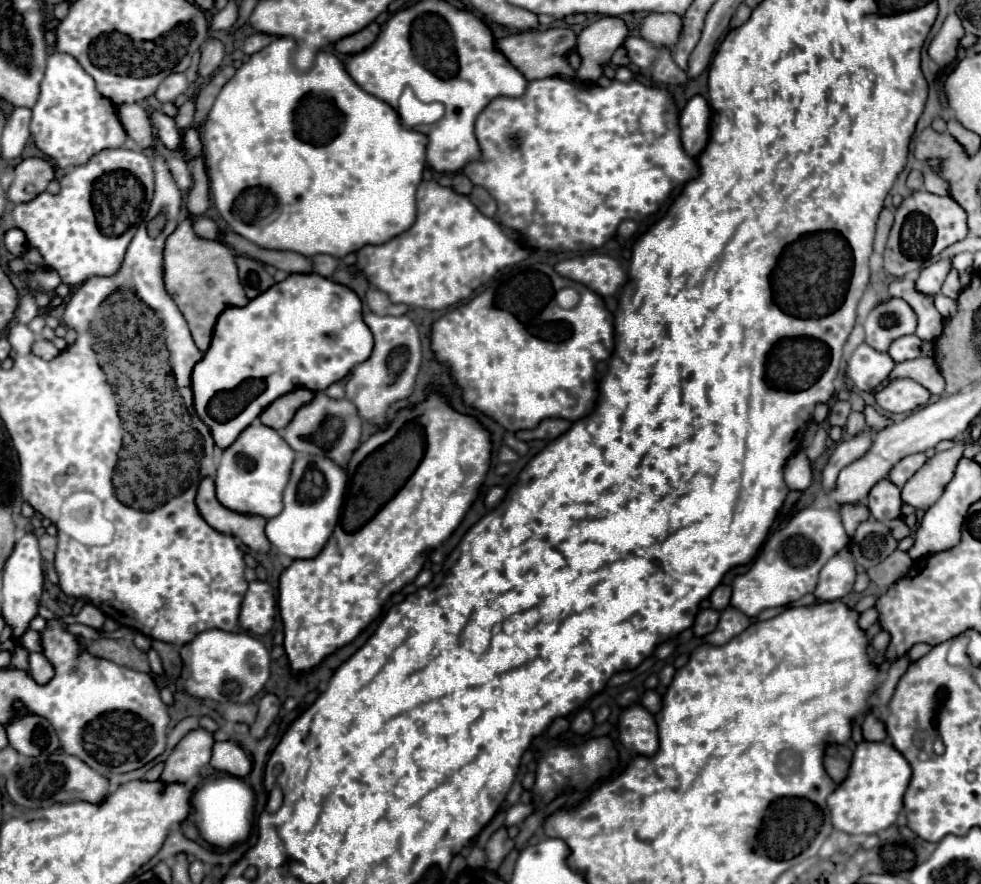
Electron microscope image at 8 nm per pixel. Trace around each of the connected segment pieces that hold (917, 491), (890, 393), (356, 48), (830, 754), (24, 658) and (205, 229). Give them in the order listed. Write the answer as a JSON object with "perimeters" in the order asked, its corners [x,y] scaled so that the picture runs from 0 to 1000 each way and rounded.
{"perimeters":[[[[975,499],[975,503],[966,510],[952,512],[919,551],[922,569],[932,571],[934,576],[946,576],[956,562],[962,558],[964,549],[972,540],[972,531],[983,512],[983,499]]],[[[907,429],[897,442],[893,442],[893,456],[907,467],[924,467],[942,460],[948,451],[948,442],[932,429]]],[[[377,26],[373,33],[347,44],[343,49],[343,58],[349,60],[349,62],[367,60],[369,55],[373,55],[373,53],[377,53],[381,49],[381,42],[385,42],[385,37],[387,37],[387,28],[385,26]]],[[[862,843],[856,845],[846,845],[840,856],[840,868],[842,874],[856,888],[864,879],[864,868],[869,861],[869,850]]],[[[18,730],[18,732],[12,736],[12,745],[10,745],[10,750],[6,752],[6,757],[27,757],[27,759],[29,759],[29,741],[31,741],[31,736]]],[[[200,245],[198,250],[198,264],[206,270],[224,270],[224,264],[222,264],[222,257],[216,248],[212,245]]]]}

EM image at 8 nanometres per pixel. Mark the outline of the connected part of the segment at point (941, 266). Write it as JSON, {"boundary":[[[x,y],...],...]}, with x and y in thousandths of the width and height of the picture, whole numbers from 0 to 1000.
{"boundary":[[[960,293],[960,295],[956,295],[956,298],[952,298],[952,300],[944,302],[944,304],[940,304],[940,309],[938,309],[936,318],[934,318],[934,327],[938,331],[944,331],[944,334],[958,331],[958,325],[960,325],[964,311],[968,309],[968,304],[970,304],[968,293]]]}

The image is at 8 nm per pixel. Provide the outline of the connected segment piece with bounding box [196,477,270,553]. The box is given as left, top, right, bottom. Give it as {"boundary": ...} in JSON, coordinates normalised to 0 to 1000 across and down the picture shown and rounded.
{"boundary":[[[210,540],[206,542],[200,560],[200,571],[204,583],[224,603],[232,603],[243,607],[249,617],[253,617],[259,623],[273,626],[275,623],[275,612],[271,612],[269,594],[271,587],[263,583],[251,583],[251,580],[241,580],[236,576],[230,576],[224,571],[220,564],[220,553],[218,553],[218,542]]]}

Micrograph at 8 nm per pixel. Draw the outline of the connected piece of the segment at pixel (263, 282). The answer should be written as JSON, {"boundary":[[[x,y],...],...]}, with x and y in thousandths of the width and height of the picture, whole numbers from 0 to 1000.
{"boundary":[[[241,291],[241,300],[243,300],[243,311],[245,311],[245,320],[253,334],[253,338],[263,336],[265,331],[269,331],[271,327],[275,327],[281,318],[277,311],[273,311],[273,307],[269,304],[267,295],[255,293],[255,291]]]}

